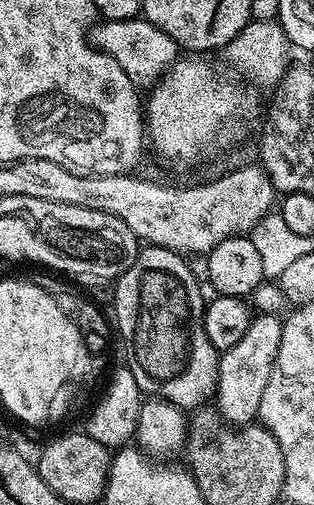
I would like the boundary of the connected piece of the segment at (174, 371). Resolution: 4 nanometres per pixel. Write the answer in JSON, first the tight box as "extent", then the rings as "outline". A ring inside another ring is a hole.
{"extent":[112,245,220,408],"outline":[[[147,245],[145,248],[139,249],[138,258],[128,267],[123,274],[113,283],[114,286],[114,314],[112,310],[112,322],[116,327],[116,334],[126,341],[126,358],[125,365],[129,366],[132,376],[136,376],[136,384],[142,389],[143,395],[153,396],[155,398],[163,398],[172,404],[183,408],[196,408],[207,401],[206,398],[215,393],[218,389],[218,359],[220,352],[213,344],[206,339],[204,332],[204,324],[202,316],[204,313],[204,297],[202,298],[202,290],[199,279],[194,277],[194,273],[190,271],[187,259],[180,254],[173,254],[170,250],[166,250],[162,246]]]}

